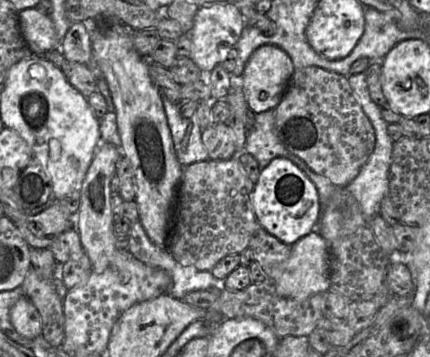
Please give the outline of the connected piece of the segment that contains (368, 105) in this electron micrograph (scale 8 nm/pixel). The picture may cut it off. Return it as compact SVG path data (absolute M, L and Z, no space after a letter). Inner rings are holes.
M365 72L349 75L348 82L355 94L356 100L371 121L376 136L375 147L370 158L361 168L359 174L346 186L347 190L358 201L368 225L368 221L379 214L382 199L386 195L389 195L390 166L394 141L388 134L388 124L382 117L380 106L378 106L370 97Z

